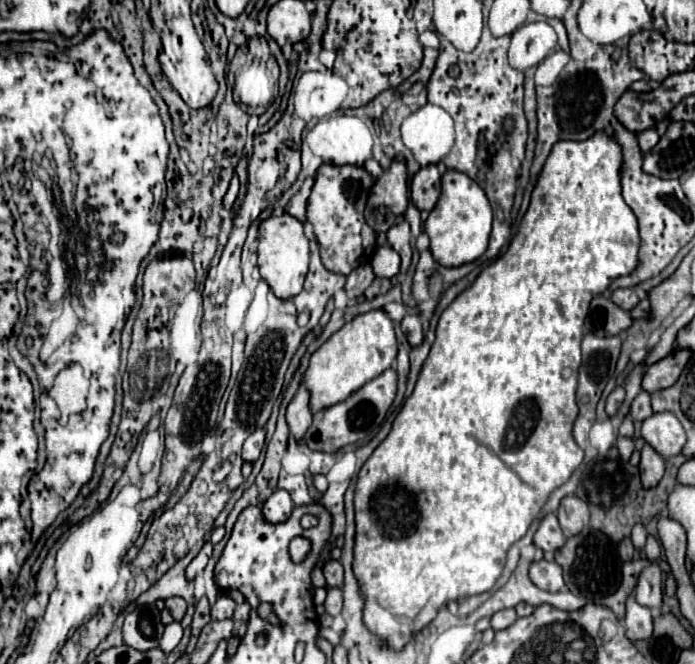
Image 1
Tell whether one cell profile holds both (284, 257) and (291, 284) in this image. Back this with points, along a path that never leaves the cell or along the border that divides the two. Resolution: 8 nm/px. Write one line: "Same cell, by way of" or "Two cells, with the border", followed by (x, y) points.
Same cell, by way of (285, 273)

